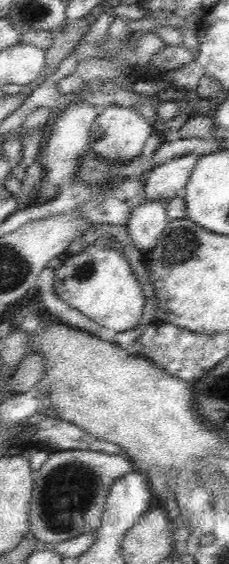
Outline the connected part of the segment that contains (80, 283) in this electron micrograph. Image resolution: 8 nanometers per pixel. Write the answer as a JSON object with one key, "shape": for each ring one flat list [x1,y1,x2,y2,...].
{"shape":[[89,246,78,254,68,254,63,264,54,270,54,284,59,298,99,326,125,332,135,328,143,318,147,298,129,262,119,250]]}

